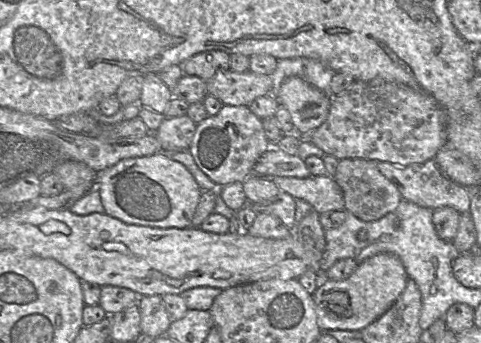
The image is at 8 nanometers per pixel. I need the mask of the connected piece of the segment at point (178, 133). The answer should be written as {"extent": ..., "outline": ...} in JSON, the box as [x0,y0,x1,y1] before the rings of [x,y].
{"extent":[155,114,197,153],"outline":[[[187,114],[181,117],[166,117],[155,132],[155,136],[165,153],[187,150],[194,137],[196,127],[197,124]]]}

